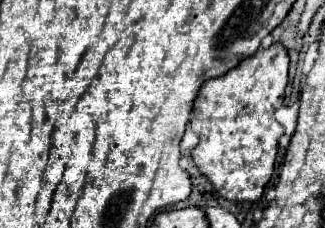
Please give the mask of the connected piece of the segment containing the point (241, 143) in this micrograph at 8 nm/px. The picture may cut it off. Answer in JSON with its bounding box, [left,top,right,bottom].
[191,44,289,202]

